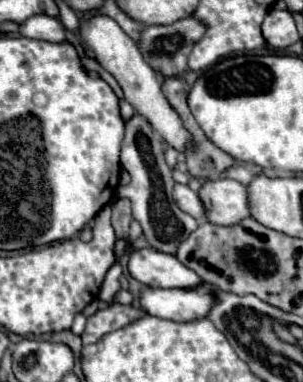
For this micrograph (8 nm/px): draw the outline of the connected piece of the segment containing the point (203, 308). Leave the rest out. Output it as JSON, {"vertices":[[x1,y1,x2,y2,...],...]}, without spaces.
{"vertices":[[212,286,188,290,162,290,162,288,144,288,140,294,140,306,150,316,168,318,176,322,194,320,196,316,206,316,212,308]]}

